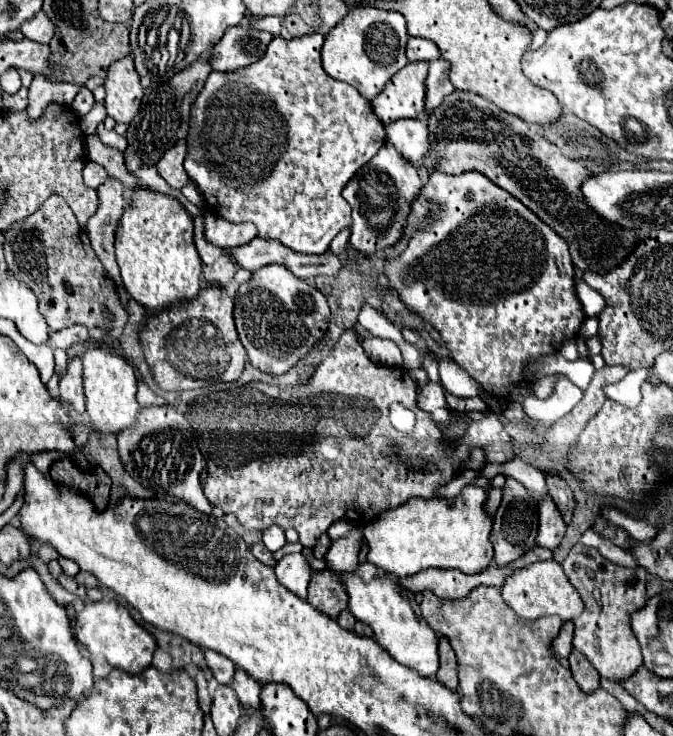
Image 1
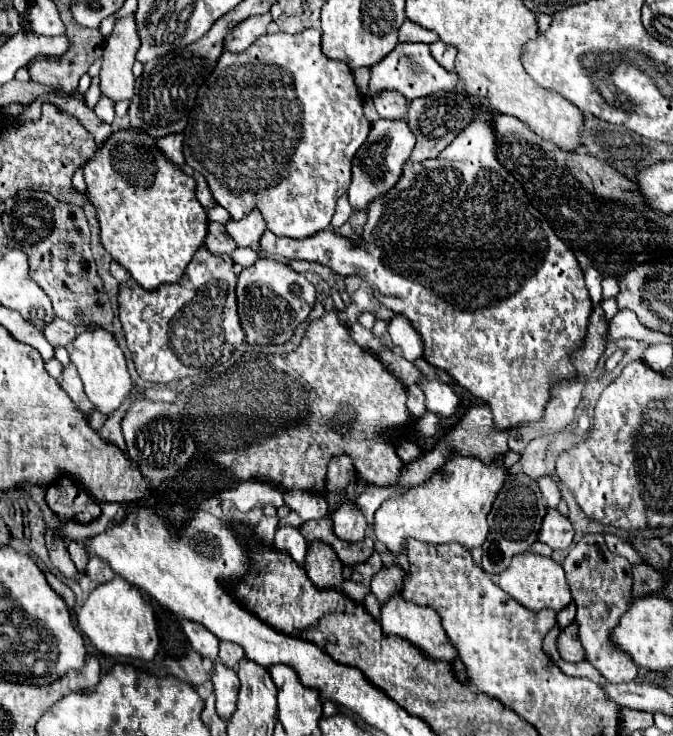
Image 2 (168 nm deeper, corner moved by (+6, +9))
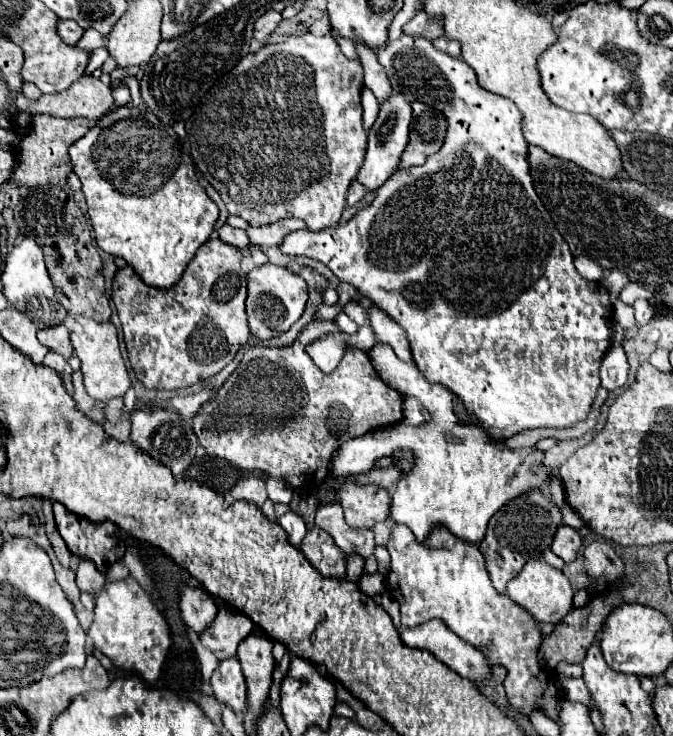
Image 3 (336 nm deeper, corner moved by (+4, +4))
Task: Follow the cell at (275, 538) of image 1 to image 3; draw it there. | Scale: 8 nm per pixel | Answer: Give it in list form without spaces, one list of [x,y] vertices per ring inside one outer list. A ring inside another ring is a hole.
[[[268,478],[265,482],[268,498],[273,503],[289,504],[293,497],[293,490],[283,481]]]

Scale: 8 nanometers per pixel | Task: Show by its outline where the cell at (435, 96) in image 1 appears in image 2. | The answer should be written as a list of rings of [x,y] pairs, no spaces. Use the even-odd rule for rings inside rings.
[[[441,40],[431,44],[431,56],[433,56],[447,72],[453,72],[453,68],[455,68],[455,54],[457,54],[457,50],[455,50],[453,46],[441,42]]]

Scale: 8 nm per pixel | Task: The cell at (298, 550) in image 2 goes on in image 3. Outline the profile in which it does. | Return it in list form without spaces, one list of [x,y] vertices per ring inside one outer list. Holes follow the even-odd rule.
[[[287,511],[285,515],[281,515],[281,517],[277,519],[277,523],[279,523],[279,525],[285,529],[285,531],[287,531],[291,545],[299,547],[299,545],[301,545],[301,539],[303,539],[303,535],[307,533],[307,527],[305,527],[303,519],[301,519],[297,513],[293,513],[293,511]]]

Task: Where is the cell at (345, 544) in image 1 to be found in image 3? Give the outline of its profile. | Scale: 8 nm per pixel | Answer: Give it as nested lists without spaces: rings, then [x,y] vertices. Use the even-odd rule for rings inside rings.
[[[345,481],[337,487],[337,493],[345,509],[345,521],[353,529],[373,529],[375,523],[389,517],[391,497],[387,489]]]

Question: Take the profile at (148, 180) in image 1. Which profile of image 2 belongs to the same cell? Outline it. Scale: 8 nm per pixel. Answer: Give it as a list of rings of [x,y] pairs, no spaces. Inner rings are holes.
[[[216,205],[213,208],[208,209],[208,219],[212,222],[218,222],[225,224],[227,220],[231,218],[230,214],[223,207]]]

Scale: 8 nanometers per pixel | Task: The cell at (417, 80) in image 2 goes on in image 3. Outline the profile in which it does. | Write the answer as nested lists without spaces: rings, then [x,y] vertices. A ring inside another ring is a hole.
[[[401,35],[397,41],[385,45],[383,49],[377,51],[377,57],[381,65],[387,71],[389,83],[393,89],[403,93],[409,101],[423,101],[425,105],[431,105],[439,109],[447,117],[447,137],[439,153],[433,153],[427,157],[425,165],[413,167],[413,169],[399,169],[395,171],[383,187],[377,189],[377,197],[373,203],[361,211],[357,211],[355,217],[351,217],[347,223],[337,223],[331,229],[323,231],[295,231],[285,237],[285,241],[279,245],[283,253],[287,255],[305,255],[311,259],[321,261],[327,265],[333,275],[339,281],[345,281],[353,285],[359,293],[369,297],[375,307],[385,311],[393,321],[397,321],[411,343],[411,353],[413,361],[423,373],[423,377],[429,383],[439,383],[447,389],[451,389],[465,405],[467,413],[475,417],[475,421],[483,427],[487,435],[493,439],[509,439],[515,433],[521,433],[525,429],[537,429],[537,427],[571,427],[581,419],[587,419],[593,399],[597,395],[597,389],[601,387],[599,379],[599,367],[601,359],[611,347],[611,335],[613,335],[613,305],[609,301],[609,293],[601,283],[591,283],[583,277],[573,267],[573,255],[569,251],[567,241],[559,235],[555,229],[555,223],[551,221],[551,215],[539,201],[539,195],[533,189],[531,181],[531,167],[527,165],[527,149],[529,143],[523,137],[521,131],[521,121],[523,115],[519,109],[513,105],[511,99],[495,95],[485,91],[475,77],[475,71],[461,59],[461,57],[451,57],[449,53],[441,53],[439,49],[433,47],[433,43],[425,37],[419,35]]]

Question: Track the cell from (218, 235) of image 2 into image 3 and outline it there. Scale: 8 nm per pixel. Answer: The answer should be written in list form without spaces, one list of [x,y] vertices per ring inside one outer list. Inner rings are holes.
[[[223,225],[223,227],[219,229],[219,237],[221,237],[221,241],[225,241],[225,243],[237,247],[237,249],[243,249],[243,247],[249,247],[249,245],[251,245],[247,233],[241,231],[241,229],[235,229],[235,227],[231,227],[231,225]]]

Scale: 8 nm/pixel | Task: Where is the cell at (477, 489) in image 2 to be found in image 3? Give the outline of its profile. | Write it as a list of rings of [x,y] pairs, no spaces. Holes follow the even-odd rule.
[[[375,343],[369,349],[369,357],[379,377],[391,385],[391,389],[403,397],[415,397],[423,403],[431,413],[431,421],[417,427],[397,423],[351,439],[335,451],[331,467],[339,477],[364,474],[379,457],[388,457],[400,449],[413,451],[415,465],[397,483],[391,497],[391,519],[407,525],[417,541],[425,541],[429,531],[439,525],[465,541],[481,541],[489,519],[507,501],[527,493],[529,489],[539,489],[543,481],[551,479],[551,471],[543,465],[543,451],[535,447],[513,451],[505,441],[493,441],[479,425],[457,419],[453,411],[453,393],[443,385],[429,383],[413,361],[399,361],[395,351],[383,343]]]

